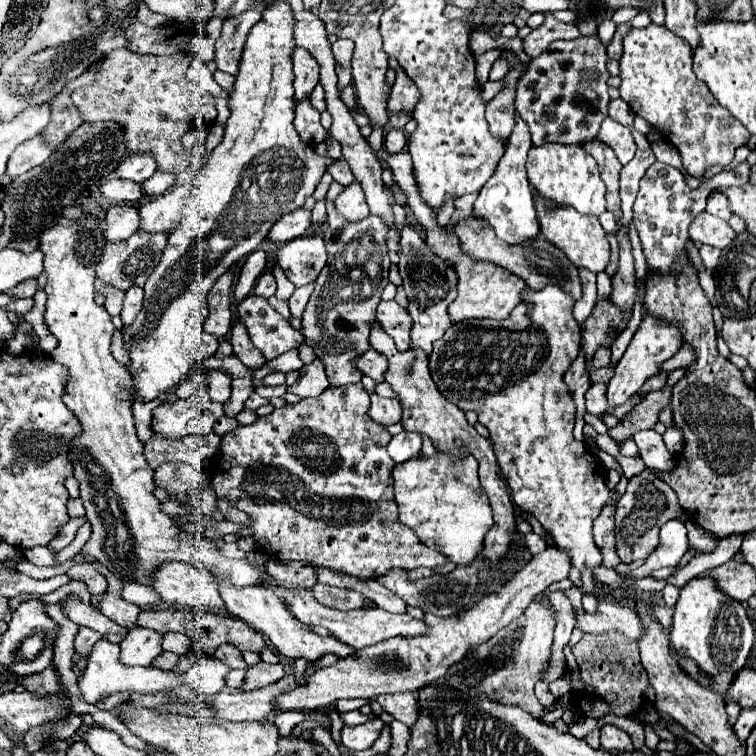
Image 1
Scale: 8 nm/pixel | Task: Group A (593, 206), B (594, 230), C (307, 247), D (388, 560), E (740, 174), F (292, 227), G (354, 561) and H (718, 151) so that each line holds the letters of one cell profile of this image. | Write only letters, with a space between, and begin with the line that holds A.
A
B
C
D G
E
F
H

